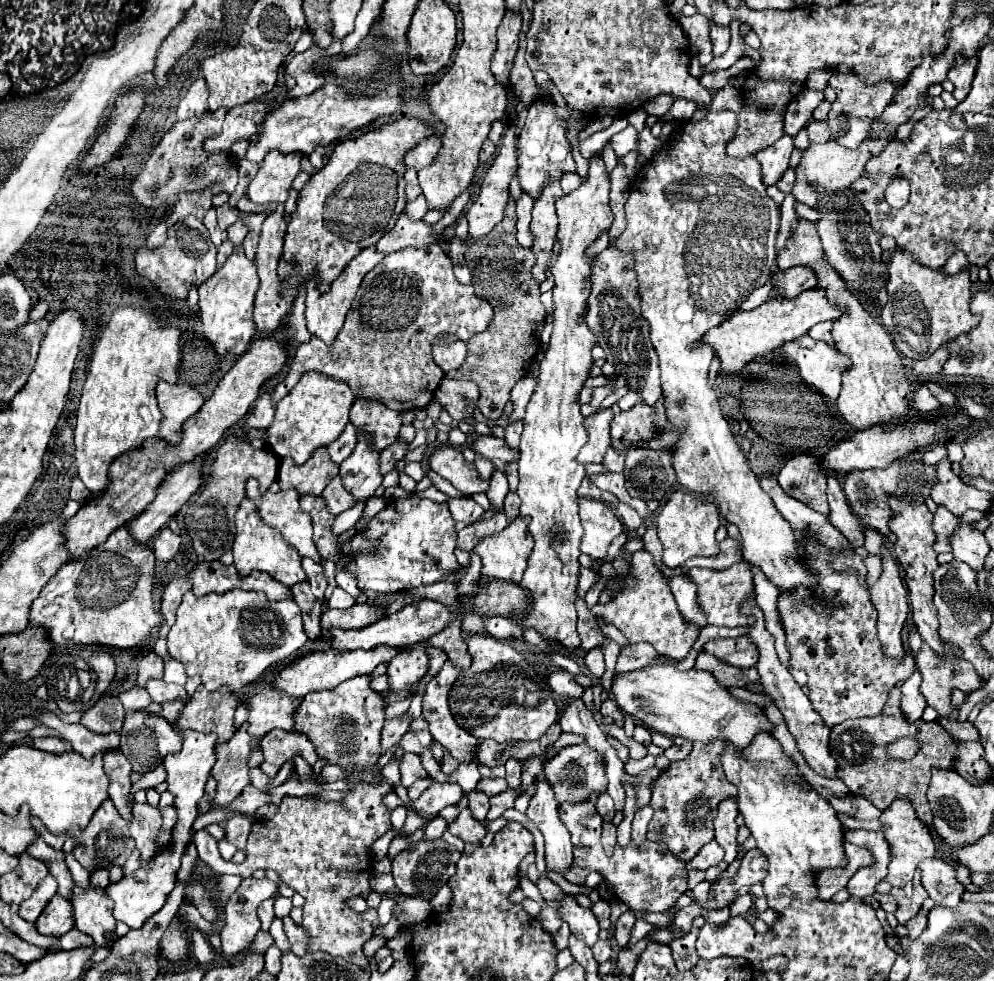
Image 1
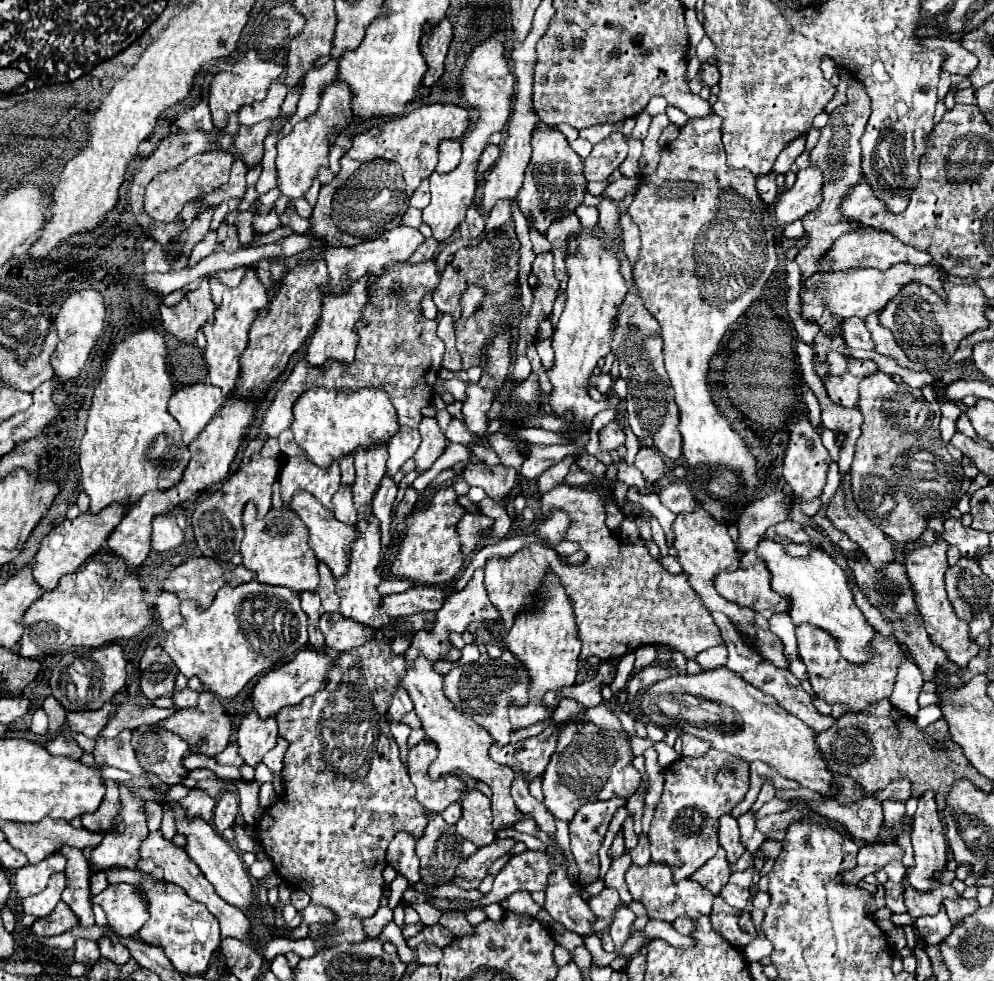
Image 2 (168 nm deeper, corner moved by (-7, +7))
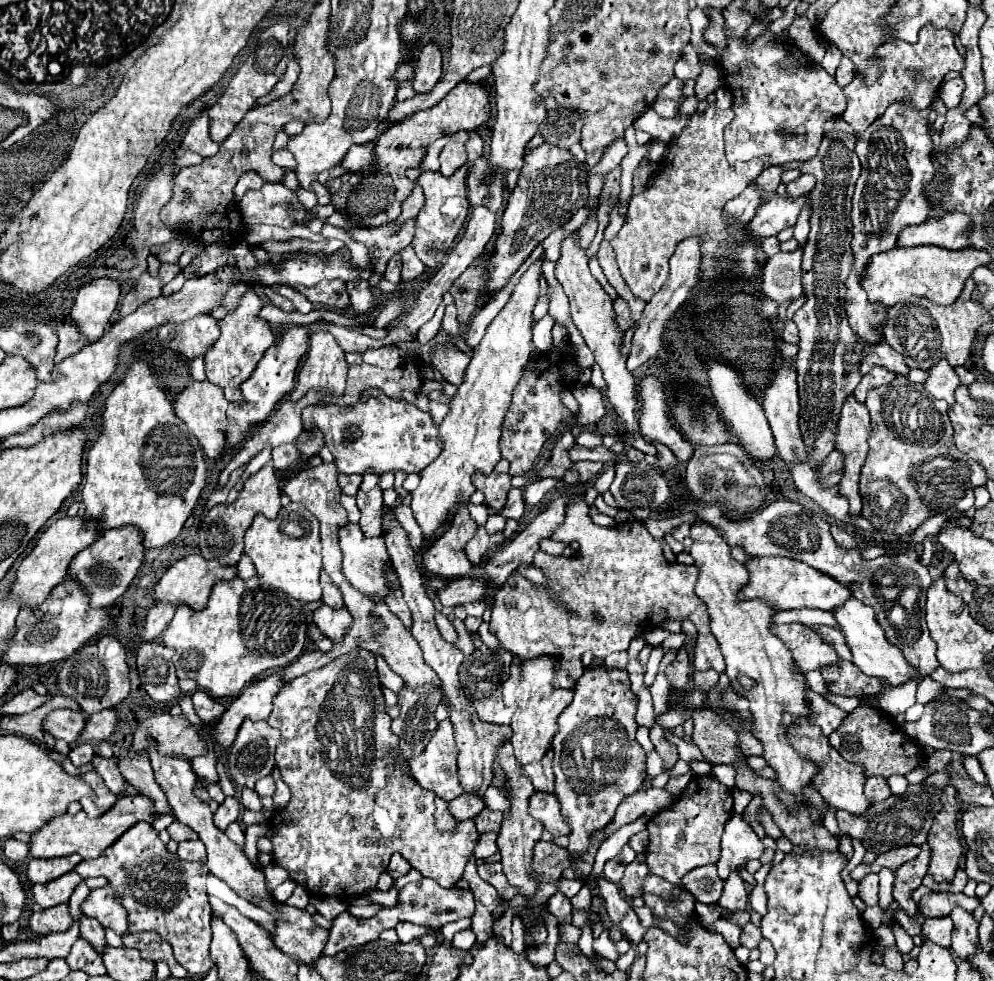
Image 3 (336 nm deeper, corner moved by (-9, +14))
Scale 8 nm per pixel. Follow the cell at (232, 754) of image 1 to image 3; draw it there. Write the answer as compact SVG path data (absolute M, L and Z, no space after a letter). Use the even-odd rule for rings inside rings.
M226 798L224 804L218 806L218 810L214 812L214 822L216 822L216 828L220 830L226 830L228 824L236 822L240 816L240 804L236 798Z

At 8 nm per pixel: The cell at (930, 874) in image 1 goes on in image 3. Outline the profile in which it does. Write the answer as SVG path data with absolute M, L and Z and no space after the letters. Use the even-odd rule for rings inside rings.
M954 908L950 918L954 922L950 948L960 960L970 960L978 948L978 922L970 912L962 908Z

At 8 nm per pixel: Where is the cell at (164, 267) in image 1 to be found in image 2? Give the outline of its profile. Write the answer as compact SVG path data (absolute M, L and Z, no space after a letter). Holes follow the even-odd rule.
M208 277L200 279L198 289L186 293L178 305L168 307L164 303L164 297L158 297L158 301L160 301L160 315L164 329L186 343L192 343L196 339L198 329L214 317L216 309L210 297Z

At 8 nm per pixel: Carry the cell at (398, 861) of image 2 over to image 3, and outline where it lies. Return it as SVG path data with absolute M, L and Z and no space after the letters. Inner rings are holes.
M394 854L392 856L392 860L390 860L390 864L388 864L388 872L390 872L390 876L396 880L396 878L400 878L400 876L406 876L408 872L410 872L410 864L400 856L400 854Z

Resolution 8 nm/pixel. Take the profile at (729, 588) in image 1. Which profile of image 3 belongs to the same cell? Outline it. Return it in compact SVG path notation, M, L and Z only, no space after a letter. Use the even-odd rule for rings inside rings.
M768 556L768 558L752 558L746 562L746 570L750 572L750 582L742 588L740 598L766 598L774 602L780 610L792 610L792 608L820 608L820 610L834 610L834 606L842 606L850 596L850 588L836 582L828 574L822 574L820 570L814 570L812 566L792 560L792 558L780 558L780 556Z

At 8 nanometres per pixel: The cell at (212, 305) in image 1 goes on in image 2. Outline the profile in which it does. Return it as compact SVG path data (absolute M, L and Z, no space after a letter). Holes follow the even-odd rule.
M246 269L246 277L242 279L242 283L238 287L224 289L224 299L222 299L222 305L214 313L214 321L212 323L208 321L204 325L204 335L206 335L204 359L208 363L208 381L212 385L220 385L222 393L226 393L226 395L234 389L236 377L240 373L238 359L248 345L248 331L250 331L258 311L262 307L266 307L268 301L270 299L266 295L266 287L260 283L254 269Z

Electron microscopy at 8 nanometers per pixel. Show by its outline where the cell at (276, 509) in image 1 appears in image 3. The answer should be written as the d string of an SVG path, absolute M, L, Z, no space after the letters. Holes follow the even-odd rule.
M348 524L346 528L340 528L340 548L344 554L342 560L342 572L346 576L346 580L360 590L366 596L378 596L378 598L386 598L388 596L388 582L386 582L386 574L384 568L390 566L390 558L388 558L388 550L384 546L384 538L366 538L360 532L358 524Z

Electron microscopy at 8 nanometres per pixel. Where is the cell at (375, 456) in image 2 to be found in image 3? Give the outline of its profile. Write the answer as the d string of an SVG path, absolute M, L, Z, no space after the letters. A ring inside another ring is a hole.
M364 474L360 492L356 496L358 508L362 512L362 518L358 522L364 536L382 536L382 490L378 486L380 476L376 474Z

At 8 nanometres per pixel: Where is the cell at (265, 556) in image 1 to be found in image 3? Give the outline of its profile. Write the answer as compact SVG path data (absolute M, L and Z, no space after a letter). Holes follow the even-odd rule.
M288 504L286 508L280 510L280 516L276 520L268 520L262 514L252 522L252 526L246 530L244 536L246 548L244 554L250 556L250 560L256 566L258 576L274 588L284 590L290 598L296 598L300 602L316 602L322 598L322 588L320 588L320 570L322 570L322 546L320 546L320 530L318 530L318 520L300 504Z

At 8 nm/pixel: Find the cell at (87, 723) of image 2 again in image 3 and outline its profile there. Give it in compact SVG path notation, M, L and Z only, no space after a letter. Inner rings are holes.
M52 710L46 714L42 720L42 730L54 736L56 740L64 740L68 744L76 742L78 734L84 728L84 712L74 712L74 710Z

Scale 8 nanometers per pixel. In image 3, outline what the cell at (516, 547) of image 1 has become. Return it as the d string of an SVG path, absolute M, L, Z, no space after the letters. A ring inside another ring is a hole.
M572 494L572 496L574 496L574 500L570 500L570 508L566 510L566 522L564 522L564 526L560 526L560 530L554 532L551 539L562 540L562 542L576 540L580 544L578 552L572 558L548 556L544 552L538 552L534 562L532 562L534 566L538 566L544 572L548 586L560 596L560 600L566 606L572 608L572 612L564 610L562 604L552 602L548 598L546 590L540 590L538 586L534 586L532 582L528 582L520 574L512 572L510 578L504 582L504 586L496 592L494 604L492 604L490 628L496 634L496 638L500 640L502 648L512 652L520 662L530 660L530 658L540 658L540 656L554 658L556 660L556 670L554 670L554 682L552 684L556 688L574 690L576 680L584 672L580 656L586 650L590 650L594 654L594 658L602 660L612 652L628 650L628 644L630 644L632 636L646 634L646 632L654 630L656 626L660 626L668 618L678 620L678 622L690 618L696 624L698 632L693 659L694 668L702 670L702 672L710 670L710 668L714 668L716 672L724 672L724 660L722 660L718 642L712 636L710 626L708 626L708 622L710 622L708 608L704 606L704 602L700 602L700 598L694 592L696 578L698 578L696 566L682 566L678 562L668 564L664 554L662 554L662 544L650 536L650 532L646 530L646 526L640 520L626 520L626 522L616 524L614 528L596 526L588 516L588 506L584 502L584 496L580 496L580 494L578 494L578 498L576 498L576 494ZM592 610L600 612L602 624L594 622Z

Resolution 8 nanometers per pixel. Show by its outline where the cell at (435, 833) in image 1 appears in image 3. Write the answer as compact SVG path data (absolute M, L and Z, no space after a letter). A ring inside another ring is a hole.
M462 794L456 800L450 802L450 810L454 814L456 820L468 820L468 818L476 818L478 812L482 812L486 808L484 798L476 798L476 794Z

